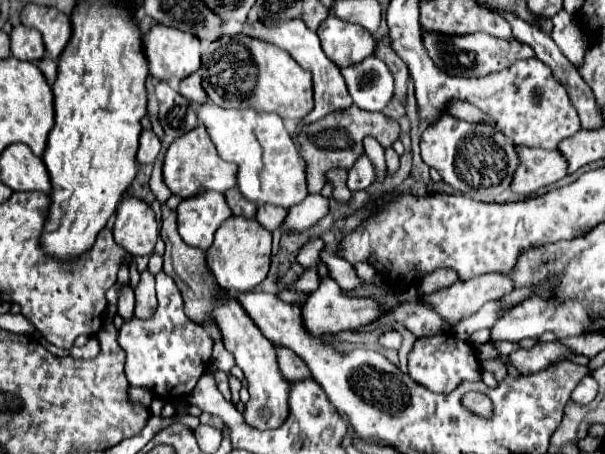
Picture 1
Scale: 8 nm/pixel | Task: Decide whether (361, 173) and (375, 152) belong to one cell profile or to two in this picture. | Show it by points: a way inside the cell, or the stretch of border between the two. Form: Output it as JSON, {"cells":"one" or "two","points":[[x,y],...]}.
{"cells":"two","points":[[365,153],[366,156],[370,159],[370,162],[372,162],[372,164],[374,165],[375,183]]}

